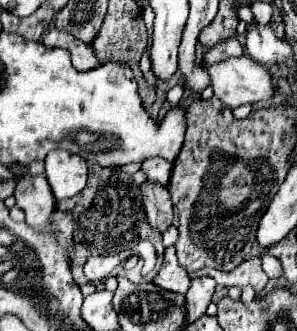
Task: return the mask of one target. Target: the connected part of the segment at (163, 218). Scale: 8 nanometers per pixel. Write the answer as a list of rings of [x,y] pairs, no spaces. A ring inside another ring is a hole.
[[[153,181],[143,183],[141,191],[143,191],[143,207],[147,211],[149,223],[161,233],[167,231],[167,227],[173,221],[173,205],[169,191]]]

